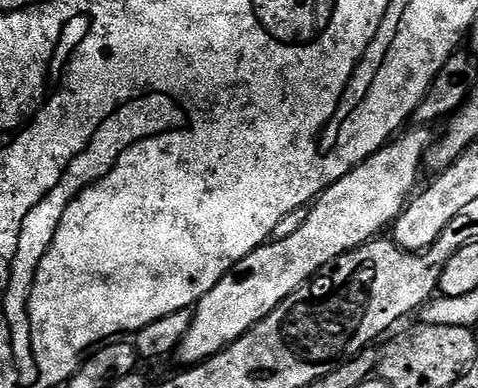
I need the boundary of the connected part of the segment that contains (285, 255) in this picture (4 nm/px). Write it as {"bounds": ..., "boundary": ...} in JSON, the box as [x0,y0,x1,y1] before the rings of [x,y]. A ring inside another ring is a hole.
{"bounds":[177,128,433,366],"boundary":[[[408,128],[402,135],[388,141],[371,157],[366,157],[356,169],[334,181],[306,210],[304,222],[293,235],[279,240],[272,239],[266,245],[253,250],[245,259],[237,262],[226,277],[220,279],[217,287],[213,287],[213,291],[209,291],[201,298],[191,314],[189,331],[177,346],[177,354],[179,353],[180,359],[184,361],[182,363],[184,366],[197,365],[200,361],[208,361],[213,355],[217,355],[234,341],[241,339],[241,335],[248,333],[256,323],[265,320],[285,298],[293,295],[293,291],[297,291],[310,281],[319,270],[326,269],[341,254],[378,238],[382,234],[379,232],[386,225],[387,228],[394,226],[399,214],[407,206],[409,198],[416,192],[419,168],[421,170],[424,168],[427,150],[433,144],[430,128],[414,128]]]}

